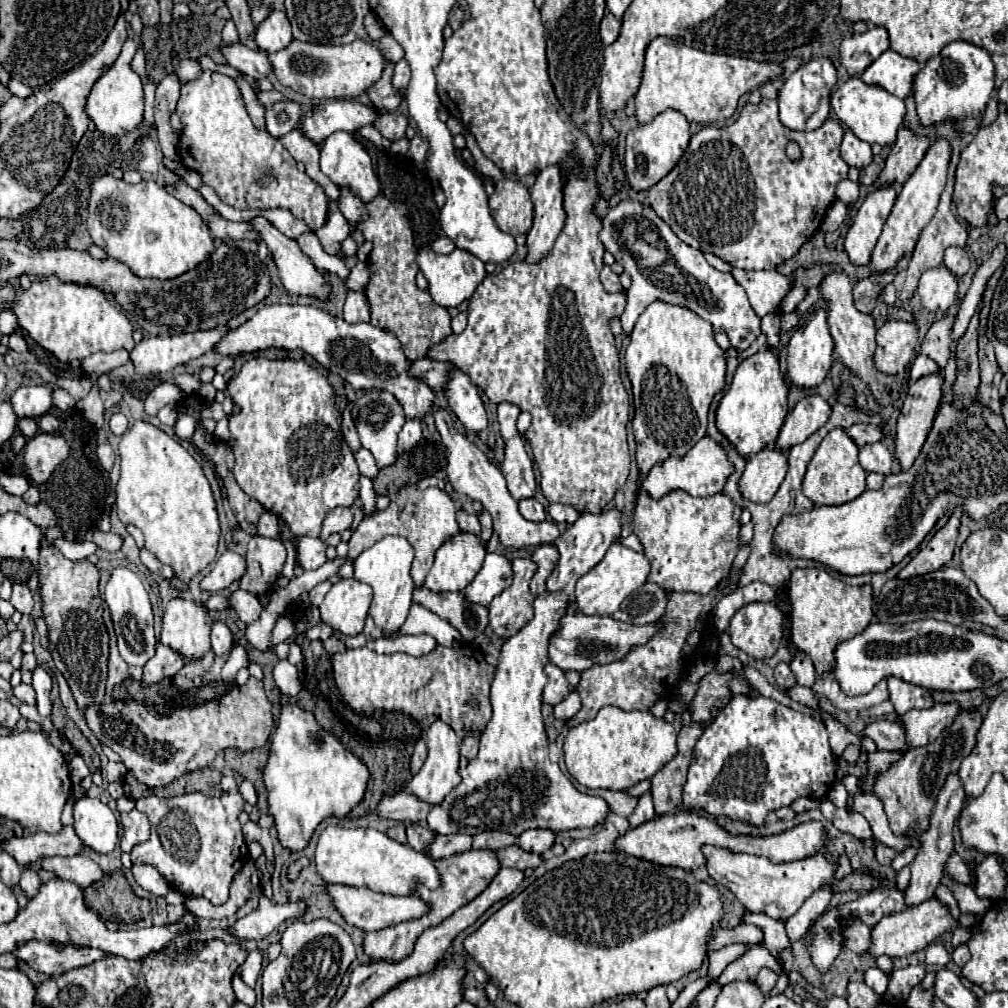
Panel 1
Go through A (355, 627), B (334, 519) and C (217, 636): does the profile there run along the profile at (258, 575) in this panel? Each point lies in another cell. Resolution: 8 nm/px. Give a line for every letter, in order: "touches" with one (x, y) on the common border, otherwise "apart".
A: apart
B: apart
C: apart

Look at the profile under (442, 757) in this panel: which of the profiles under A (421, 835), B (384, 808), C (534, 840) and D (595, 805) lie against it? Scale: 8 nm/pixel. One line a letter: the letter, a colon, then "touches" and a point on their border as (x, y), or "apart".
A: apart
B: touches (416, 797)
C: apart
D: touches (453, 789)

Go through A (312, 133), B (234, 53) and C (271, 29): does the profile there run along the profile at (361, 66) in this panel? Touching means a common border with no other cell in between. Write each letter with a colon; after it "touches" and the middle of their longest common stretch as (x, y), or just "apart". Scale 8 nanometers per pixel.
A: touches (337, 97)
B: touches (269, 62)
C: touches (282, 48)

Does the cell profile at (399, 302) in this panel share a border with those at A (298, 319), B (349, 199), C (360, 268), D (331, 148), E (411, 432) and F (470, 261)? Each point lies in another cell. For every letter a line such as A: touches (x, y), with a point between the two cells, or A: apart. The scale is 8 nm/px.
A: touches (393, 336)
B: touches (368, 216)
C: touches (370, 275)
D: touches (372, 198)
E: apart
F: touches (436, 302)

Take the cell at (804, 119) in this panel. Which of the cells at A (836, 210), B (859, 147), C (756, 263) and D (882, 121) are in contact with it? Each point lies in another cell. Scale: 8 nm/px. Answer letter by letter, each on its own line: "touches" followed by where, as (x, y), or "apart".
A: apart
B: apart
C: touches (784, 125)
D: touches (829, 97)

